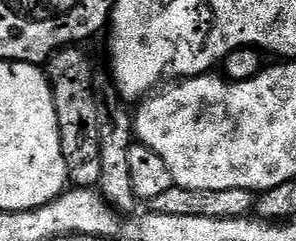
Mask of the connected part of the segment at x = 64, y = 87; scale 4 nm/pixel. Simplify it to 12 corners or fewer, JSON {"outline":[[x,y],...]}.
{"outline":[[78,46],[44,71],[66,179],[102,183],[100,96]]}

